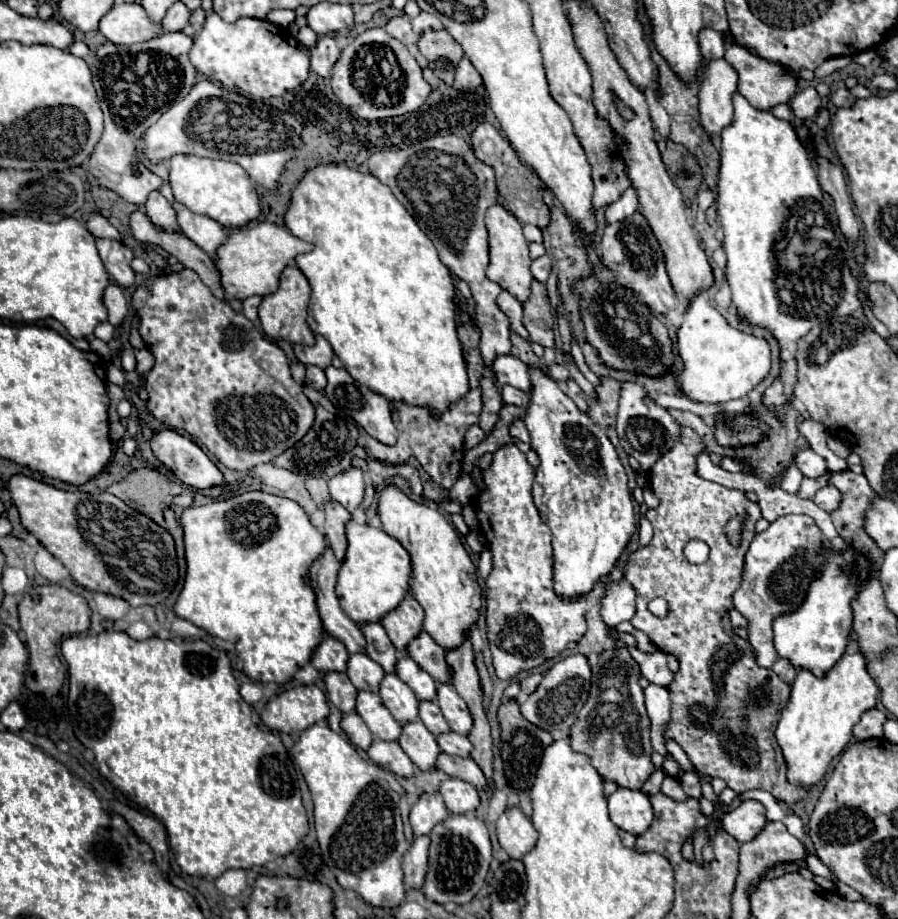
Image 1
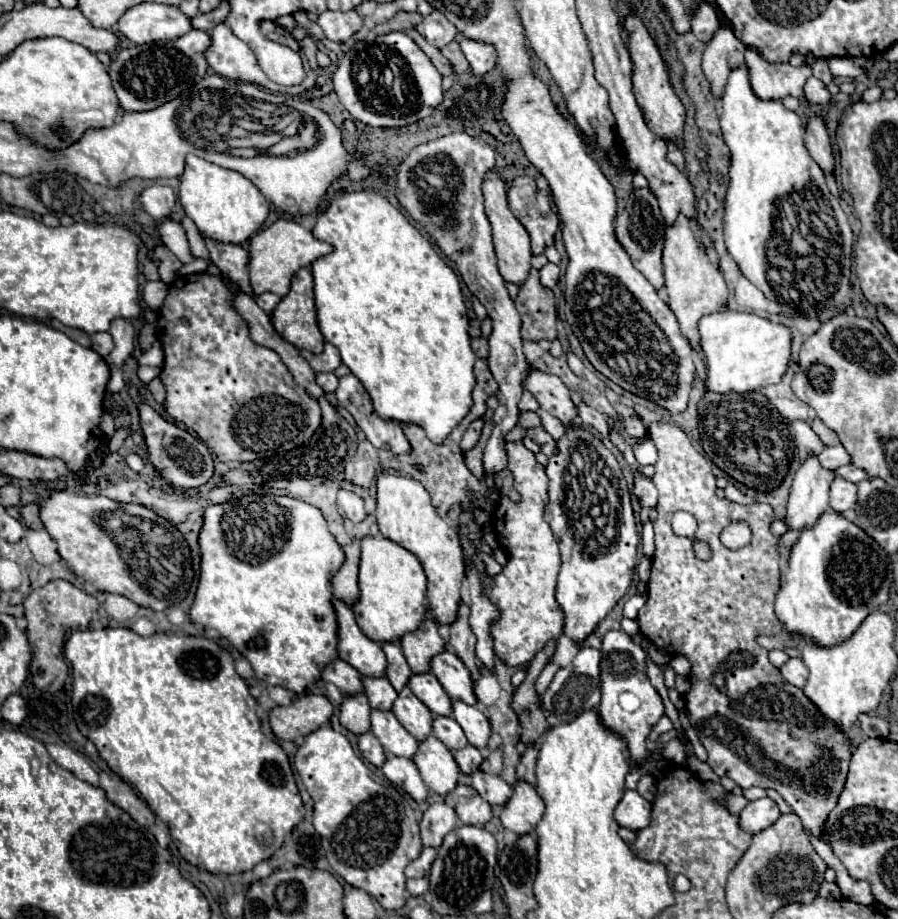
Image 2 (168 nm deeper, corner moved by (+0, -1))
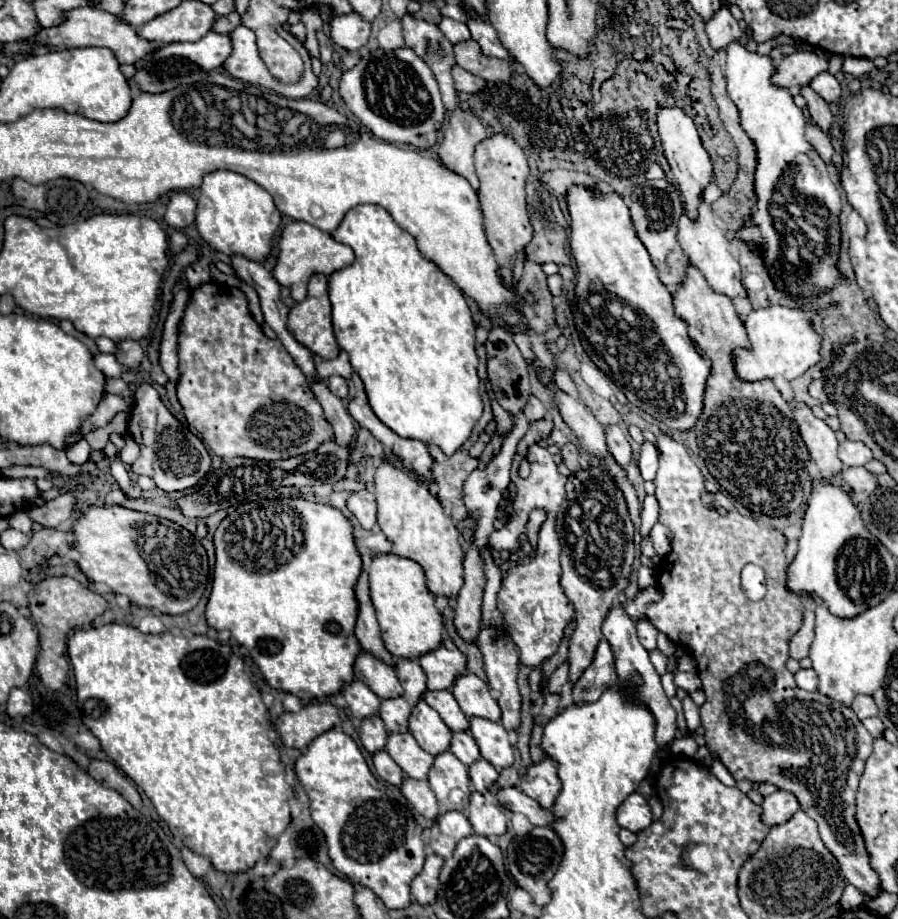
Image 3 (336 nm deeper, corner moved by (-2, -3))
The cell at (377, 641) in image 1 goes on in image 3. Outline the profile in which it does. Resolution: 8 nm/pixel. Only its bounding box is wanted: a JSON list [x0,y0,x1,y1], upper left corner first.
[395,658,427,704]

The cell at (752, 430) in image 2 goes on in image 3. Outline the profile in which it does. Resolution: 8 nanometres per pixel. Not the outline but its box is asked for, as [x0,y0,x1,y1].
[673,264,807,516]

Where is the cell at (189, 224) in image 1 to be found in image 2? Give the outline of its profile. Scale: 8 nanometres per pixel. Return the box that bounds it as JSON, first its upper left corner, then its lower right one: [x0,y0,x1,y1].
[205,240,255,298]

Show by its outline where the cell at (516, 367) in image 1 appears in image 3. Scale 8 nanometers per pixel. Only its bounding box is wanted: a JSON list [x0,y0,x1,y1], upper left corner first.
[553,390,607,456]

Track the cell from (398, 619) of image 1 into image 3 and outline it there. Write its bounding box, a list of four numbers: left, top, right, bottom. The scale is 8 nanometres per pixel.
[419,640,465,690]

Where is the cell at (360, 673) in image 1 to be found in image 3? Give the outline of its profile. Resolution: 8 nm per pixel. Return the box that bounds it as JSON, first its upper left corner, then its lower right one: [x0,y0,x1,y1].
[379,696,411,732]

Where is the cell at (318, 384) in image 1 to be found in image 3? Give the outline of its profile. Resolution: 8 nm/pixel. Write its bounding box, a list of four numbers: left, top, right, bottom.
[327,376,347,400]

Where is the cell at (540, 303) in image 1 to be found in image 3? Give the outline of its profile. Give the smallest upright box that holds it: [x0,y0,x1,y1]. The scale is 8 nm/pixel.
[517,262,555,334]

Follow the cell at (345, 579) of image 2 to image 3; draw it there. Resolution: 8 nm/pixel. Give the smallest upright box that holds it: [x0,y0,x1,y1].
[355,570,393,664]

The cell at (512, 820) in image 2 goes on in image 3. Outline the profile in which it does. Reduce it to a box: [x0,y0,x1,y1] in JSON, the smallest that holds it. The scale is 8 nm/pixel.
[519,758,559,810]

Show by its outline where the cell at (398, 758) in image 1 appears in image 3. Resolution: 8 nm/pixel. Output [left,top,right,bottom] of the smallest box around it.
[399,776,439,820]

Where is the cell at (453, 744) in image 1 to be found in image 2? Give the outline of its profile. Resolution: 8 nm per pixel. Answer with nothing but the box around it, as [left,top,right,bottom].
[453,746,485,774]

